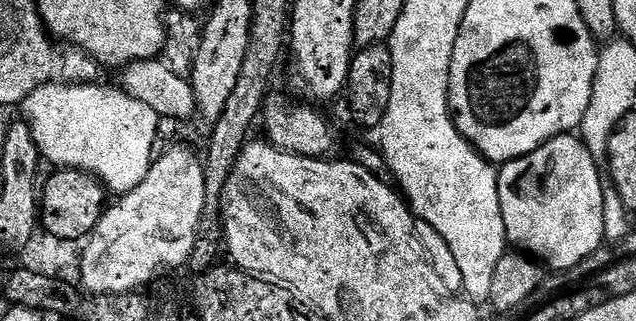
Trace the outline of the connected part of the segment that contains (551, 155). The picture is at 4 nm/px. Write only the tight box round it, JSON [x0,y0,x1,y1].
[498,134,608,272]

